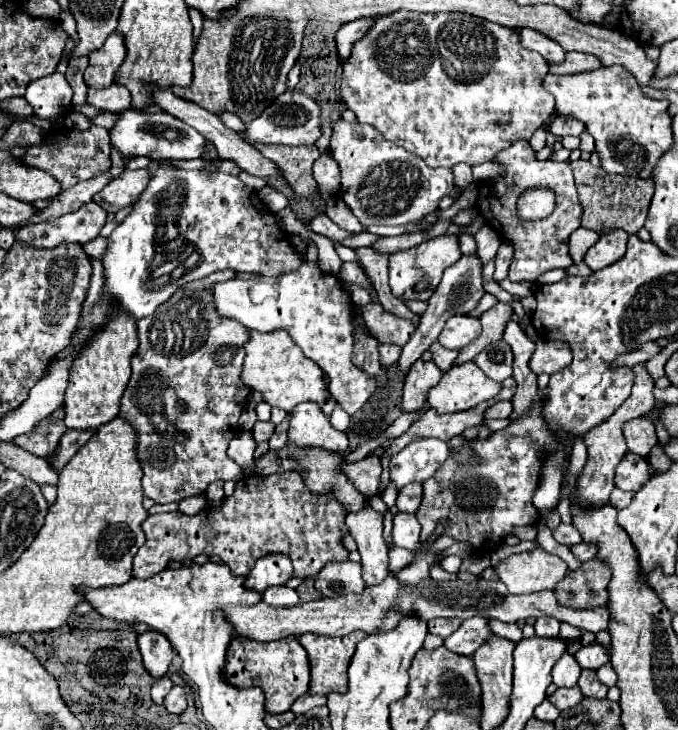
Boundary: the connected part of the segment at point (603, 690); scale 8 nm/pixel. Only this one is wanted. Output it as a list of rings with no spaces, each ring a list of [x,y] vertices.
[[[583,669],[581,671],[577,687],[581,689],[583,695],[597,697],[597,699],[603,699],[607,695],[607,691],[609,691],[605,685],[601,685],[601,681],[597,681],[597,673],[593,669]]]

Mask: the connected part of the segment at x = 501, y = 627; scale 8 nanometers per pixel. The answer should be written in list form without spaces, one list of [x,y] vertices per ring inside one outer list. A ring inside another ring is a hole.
[[[489,619],[489,629],[499,635],[499,637],[505,637],[505,639],[511,639],[511,641],[519,641],[523,635],[521,635],[521,629],[515,625],[515,623],[501,623],[497,619]]]

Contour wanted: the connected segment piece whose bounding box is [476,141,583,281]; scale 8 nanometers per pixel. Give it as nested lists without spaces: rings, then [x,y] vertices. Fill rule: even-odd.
[[[517,141],[509,149],[495,157],[497,163],[505,165],[505,171],[497,177],[490,177],[478,183],[476,205],[486,221],[509,239],[514,245],[513,263],[509,269],[511,281],[535,281],[539,275],[551,269],[567,269],[573,265],[567,249],[569,235],[581,225],[583,207],[579,205],[577,187],[569,161],[539,161],[528,141]],[[531,187],[551,187],[555,191],[555,211],[541,221],[521,221],[517,217],[517,201],[525,189]]]

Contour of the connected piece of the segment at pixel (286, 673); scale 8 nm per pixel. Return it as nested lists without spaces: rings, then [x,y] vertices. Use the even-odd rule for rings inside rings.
[[[235,637],[233,645],[229,645],[225,677],[229,677],[229,683],[237,687],[261,687],[265,693],[265,709],[269,713],[285,713],[297,697],[307,693],[309,661],[297,637],[285,637],[271,643],[257,643],[245,637]]]

